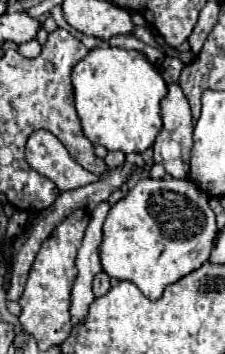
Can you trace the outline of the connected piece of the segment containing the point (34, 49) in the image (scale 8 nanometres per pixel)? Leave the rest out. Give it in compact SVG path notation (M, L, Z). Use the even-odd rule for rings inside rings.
M30 40L30 42L24 42L24 44L20 44L18 46L18 52L22 54L22 56L26 56L26 58L32 58L32 56L38 56L40 54L40 44L38 44L38 40Z

